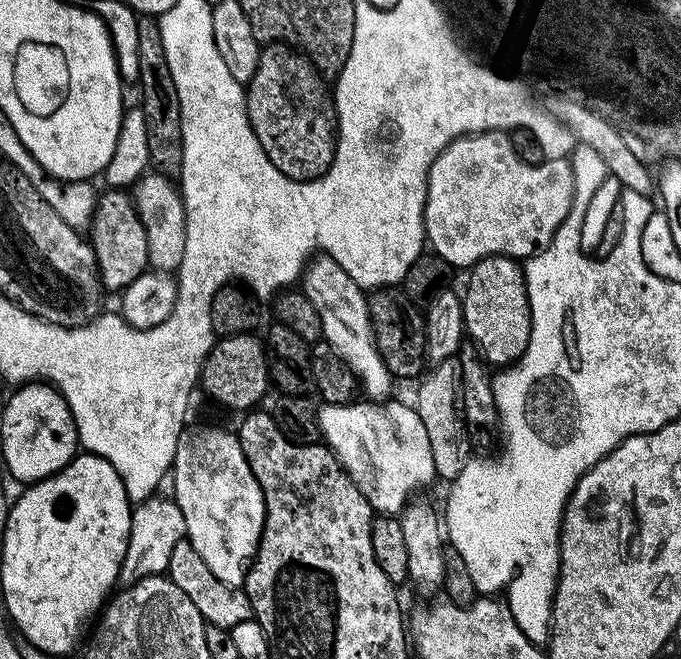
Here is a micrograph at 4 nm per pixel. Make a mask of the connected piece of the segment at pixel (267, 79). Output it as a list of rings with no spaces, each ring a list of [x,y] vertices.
[[[274,42],[261,51],[258,70],[246,86],[254,134],[270,162],[291,180],[323,176],[336,153],[336,102],[329,85],[327,88],[324,83],[325,77],[304,54]]]

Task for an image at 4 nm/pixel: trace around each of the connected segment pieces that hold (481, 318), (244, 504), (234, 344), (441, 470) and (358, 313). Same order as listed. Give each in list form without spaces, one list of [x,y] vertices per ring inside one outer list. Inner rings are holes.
[[[487,256],[473,264],[467,276],[468,285],[462,288],[467,339],[489,365],[515,364],[530,342],[532,329],[523,267],[510,256]]]
[[[189,423],[180,431],[176,463],[170,471],[174,474],[174,499],[182,510],[186,538],[194,550],[202,554],[202,562],[210,566],[214,578],[231,588],[240,588],[256,557],[256,547],[260,544],[260,535],[264,529],[264,495],[258,486],[258,478],[254,478],[254,470],[250,470],[250,462],[246,462],[246,454],[242,454],[239,435],[233,429],[231,432],[216,424]]]
[[[256,334],[225,336],[213,343],[210,354],[204,360],[202,388],[208,391],[212,400],[217,400],[224,408],[244,408],[252,410],[270,389],[268,374],[268,353]]]
[[[453,358],[441,360],[433,368],[436,369],[432,373],[429,371],[419,381],[421,384],[416,392],[414,407],[418,418],[422,418],[422,426],[426,426],[427,436],[430,437],[430,454],[434,454],[437,477],[441,481],[444,479],[445,482],[451,482],[458,478],[458,474],[462,474],[462,466],[466,466],[474,452],[474,446],[468,441],[468,434],[464,431],[464,421],[458,407],[462,366],[459,359]]]
[[[323,254],[317,255],[307,265],[302,277],[302,291],[314,302],[314,310],[318,310],[318,318],[322,318],[323,339],[334,345],[337,354],[350,366],[357,381],[362,382],[362,392],[373,401],[380,402],[394,385],[394,377],[388,369],[378,346],[376,336],[372,333],[372,319],[368,313],[368,296],[365,289],[350,278],[338,262]],[[304,284],[304,285],[303,285]]]

